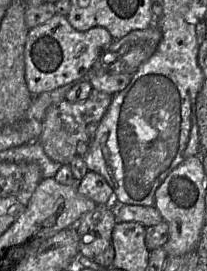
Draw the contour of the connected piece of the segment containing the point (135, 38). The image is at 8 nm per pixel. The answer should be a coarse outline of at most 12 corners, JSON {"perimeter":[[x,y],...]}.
{"perimeter":[[155,25],[107,46],[90,75],[134,74],[162,39]]}

